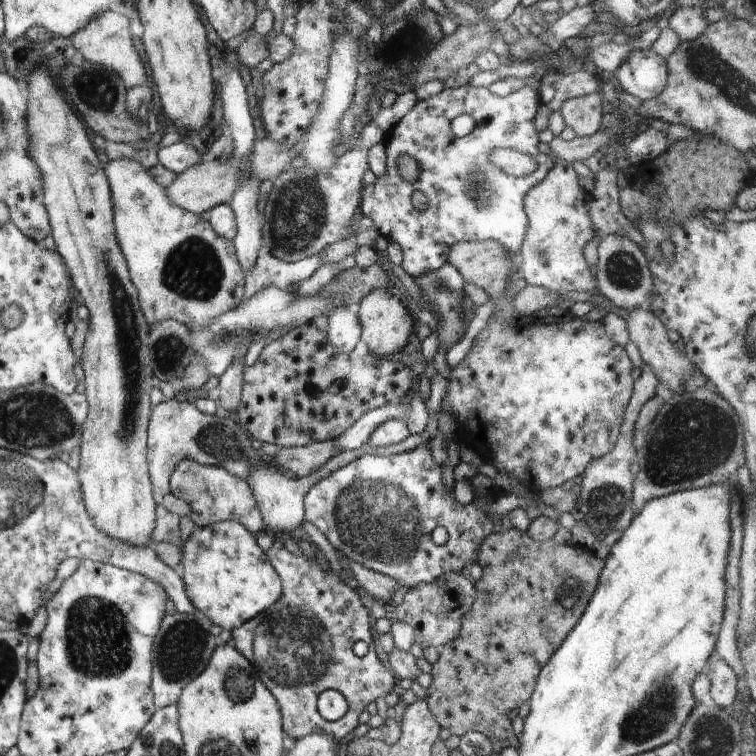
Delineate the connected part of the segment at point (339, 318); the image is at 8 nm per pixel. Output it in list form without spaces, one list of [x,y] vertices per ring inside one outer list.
[[[344,307],[332,310],[328,316],[328,328],[326,328],[325,333],[336,350],[349,353],[361,340],[358,315]]]

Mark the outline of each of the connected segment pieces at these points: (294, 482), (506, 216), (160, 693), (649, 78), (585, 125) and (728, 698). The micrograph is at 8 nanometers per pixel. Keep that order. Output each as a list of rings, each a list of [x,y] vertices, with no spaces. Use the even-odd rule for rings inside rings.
[[[424,431],[422,434],[411,434],[406,440],[398,442],[398,444],[390,444],[388,447],[370,447],[368,444],[364,444],[360,449],[344,451],[334,456],[334,458],[330,458],[317,472],[306,477],[288,478],[286,472],[276,465],[262,466],[262,464],[254,464],[250,468],[250,476],[248,476],[247,484],[250,486],[250,491],[257,503],[258,510],[262,514],[265,531],[279,538],[285,538],[291,535],[296,536],[297,533],[301,532],[302,524],[305,522],[304,498],[306,492],[319,480],[330,476],[330,474],[334,474],[336,470],[347,466],[350,462],[358,460],[360,456],[366,454],[392,456],[392,454],[408,452],[420,445],[425,445],[428,439],[429,433]]]
[[[469,85],[456,89],[446,87],[434,96],[418,100],[417,105],[392,130],[383,135],[382,144],[385,146],[387,156],[386,172],[384,176],[377,178],[374,185],[363,188],[360,210],[364,216],[372,220],[372,228],[377,231],[378,235],[400,246],[404,256],[401,267],[414,280],[446,264],[449,250],[458,242],[500,242],[510,258],[519,259],[521,245],[529,224],[528,216],[524,211],[524,198],[534,186],[546,178],[555,164],[551,157],[544,155],[538,148],[539,133],[534,121],[541,103],[538,89],[530,86],[524,86],[506,98],[494,96],[489,88],[485,87]],[[463,114],[471,116],[475,126],[469,135],[458,138],[452,132],[451,124],[453,119]],[[496,148],[528,154],[536,160],[538,168],[528,177],[510,176],[488,161],[492,150]],[[404,154],[408,154],[419,164],[420,176],[414,182],[402,181],[396,170],[396,160]],[[414,191],[423,192],[428,198],[429,206],[426,210],[420,212],[412,205],[411,199]]]
[[[198,609],[190,614],[177,611],[174,614],[165,614],[158,634],[152,642],[150,690],[152,690],[155,709],[164,708],[170,704],[177,705],[185,686],[202,674],[219,641],[219,638],[210,633],[211,626],[211,621],[207,620]]]
[[[650,48],[646,50],[632,49],[632,54],[626,62],[616,70],[616,78],[622,87],[622,91],[640,98],[642,102],[656,98],[666,88],[669,65],[656,52]]]
[[[600,93],[588,96],[568,98],[562,102],[560,112],[566,127],[574,130],[575,136],[588,138],[598,132],[604,112],[602,111],[603,97]]]
[[[715,652],[710,656],[706,673],[712,683],[709,693],[716,704],[715,706],[730,710],[736,700],[738,677]]]

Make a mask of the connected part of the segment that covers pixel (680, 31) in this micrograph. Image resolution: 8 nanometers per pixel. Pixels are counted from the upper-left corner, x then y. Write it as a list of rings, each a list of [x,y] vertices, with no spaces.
[[[678,7],[670,16],[669,24],[669,29],[674,30],[682,42],[692,42],[708,28],[710,22],[701,7]]]

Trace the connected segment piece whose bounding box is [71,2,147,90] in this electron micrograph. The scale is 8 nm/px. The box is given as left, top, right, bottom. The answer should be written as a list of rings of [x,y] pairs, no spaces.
[[[114,4],[108,10],[96,14],[92,20],[88,20],[88,24],[84,24],[80,30],[76,30],[76,34],[72,35],[72,44],[82,54],[84,62],[94,62],[94,64],[102,64],[114,70],[122,80],[124,88],[130,90],[134,86],[144,86],[147,76],[144,64],[142,63],[138,52],[136,52],[130,30],[128,30],[128,18],[122,14],[123,4]]]

